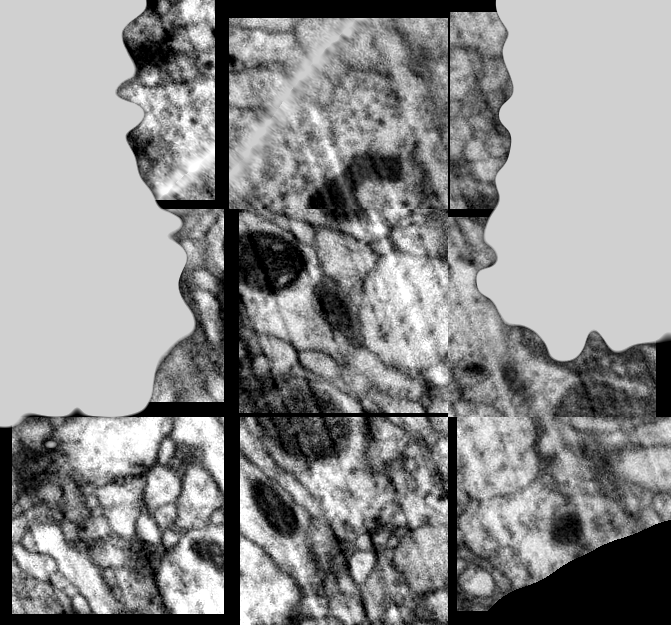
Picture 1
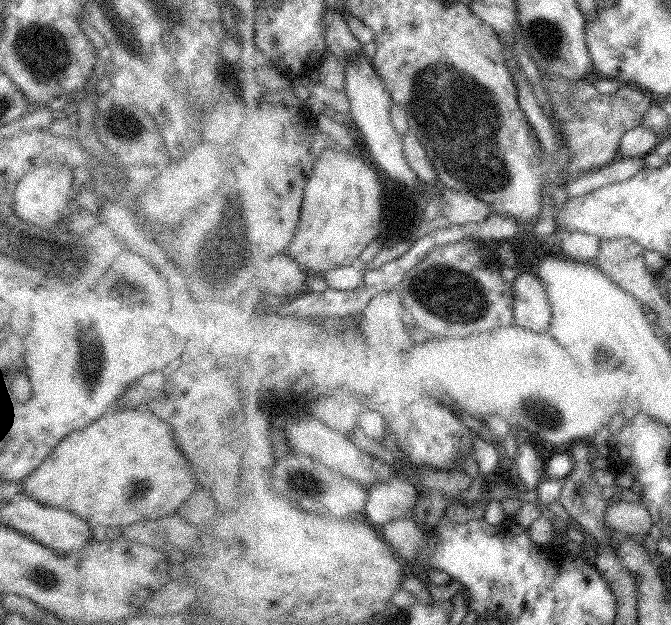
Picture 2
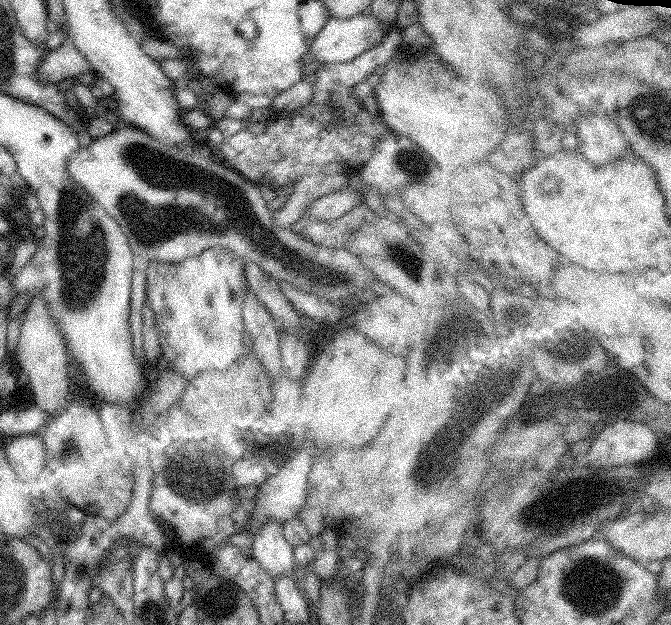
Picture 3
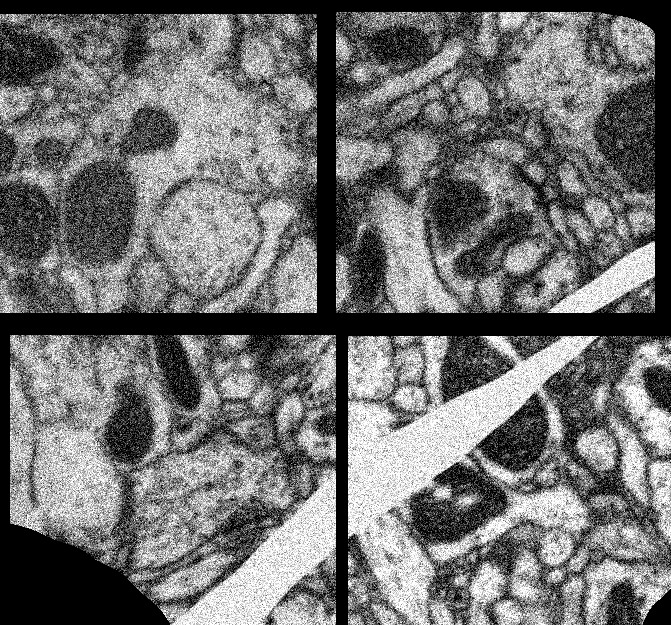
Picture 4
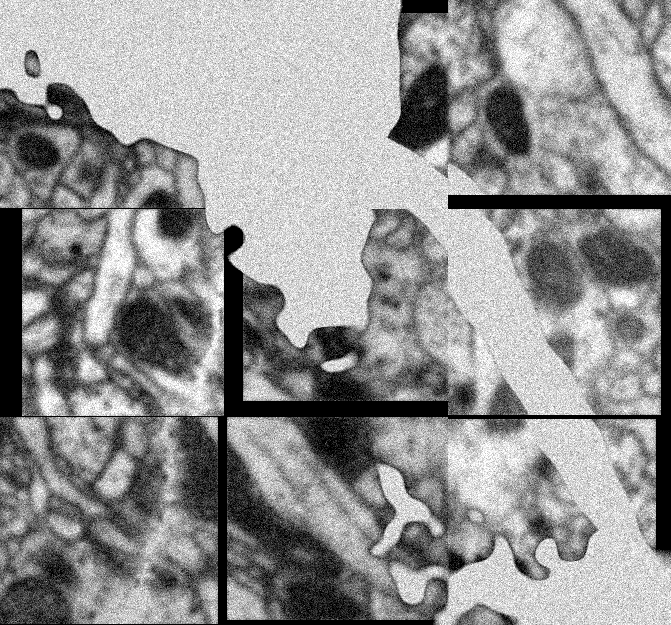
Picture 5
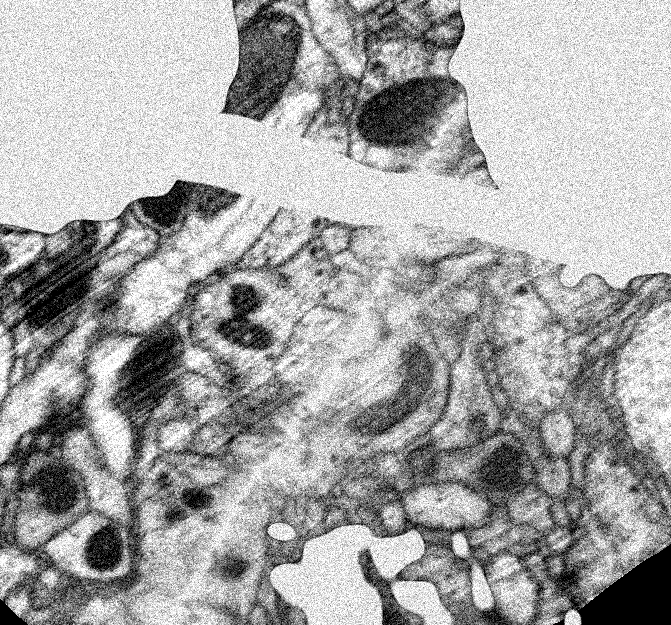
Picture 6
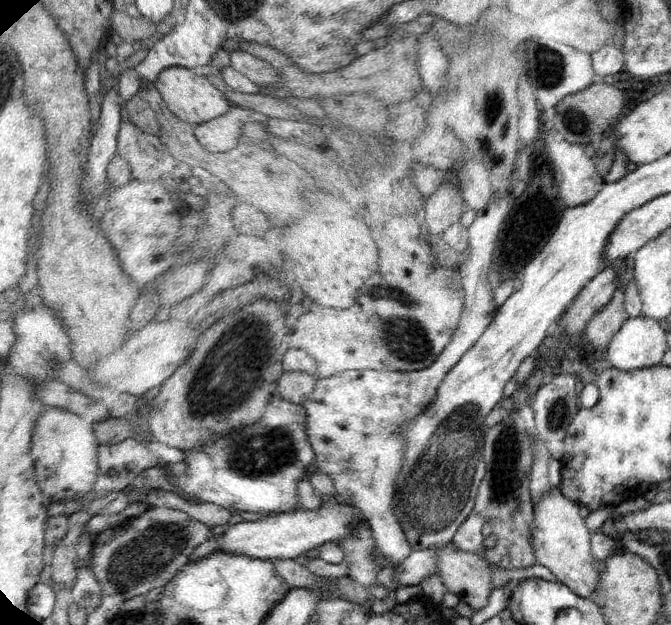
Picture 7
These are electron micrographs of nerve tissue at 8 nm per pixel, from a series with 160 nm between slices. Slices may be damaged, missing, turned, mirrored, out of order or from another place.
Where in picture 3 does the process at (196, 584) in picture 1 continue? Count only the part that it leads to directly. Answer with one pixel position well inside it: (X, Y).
(7, 510)

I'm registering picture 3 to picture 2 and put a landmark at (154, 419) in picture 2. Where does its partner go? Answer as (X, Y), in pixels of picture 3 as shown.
(530, 242)

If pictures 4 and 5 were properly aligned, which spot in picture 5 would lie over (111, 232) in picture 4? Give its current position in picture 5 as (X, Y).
(540, 279)

